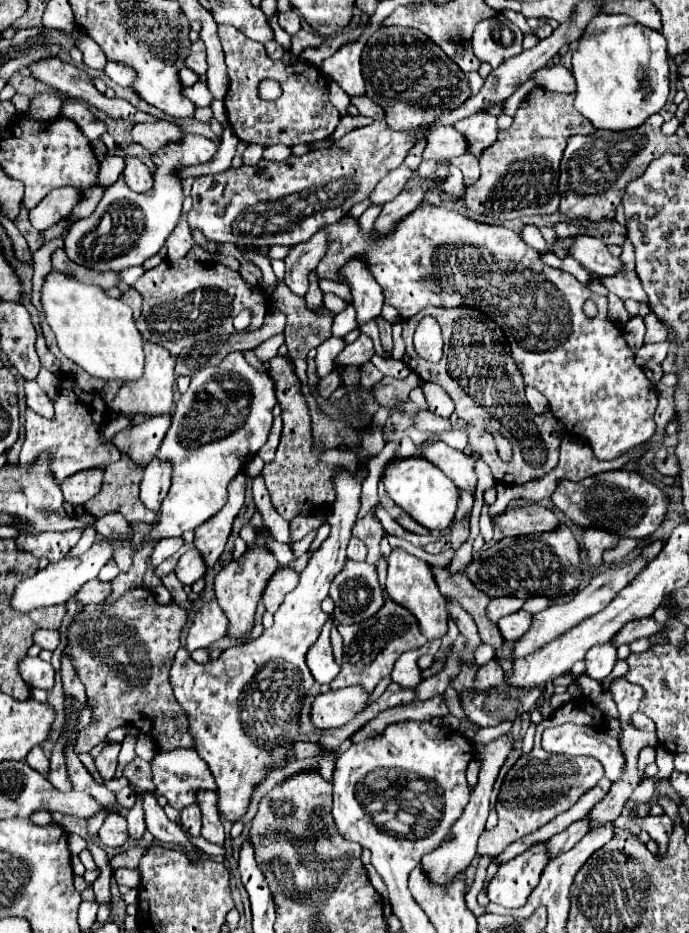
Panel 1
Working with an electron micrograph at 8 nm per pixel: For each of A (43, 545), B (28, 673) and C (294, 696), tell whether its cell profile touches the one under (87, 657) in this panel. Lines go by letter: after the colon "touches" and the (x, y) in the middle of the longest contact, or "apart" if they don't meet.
A: apart
B: apart
C: touches (177, 699)

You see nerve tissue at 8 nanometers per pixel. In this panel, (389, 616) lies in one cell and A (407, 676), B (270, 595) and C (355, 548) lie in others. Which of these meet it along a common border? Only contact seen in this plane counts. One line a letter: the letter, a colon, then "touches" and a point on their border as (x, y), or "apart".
A: touches (404, 653)
B: apart
C: apart

